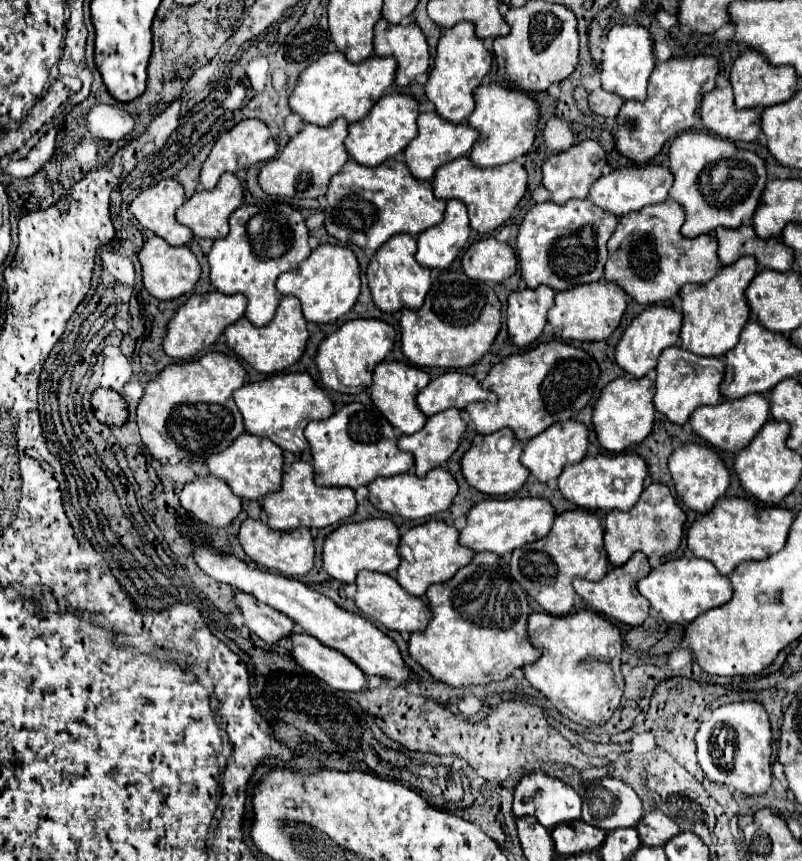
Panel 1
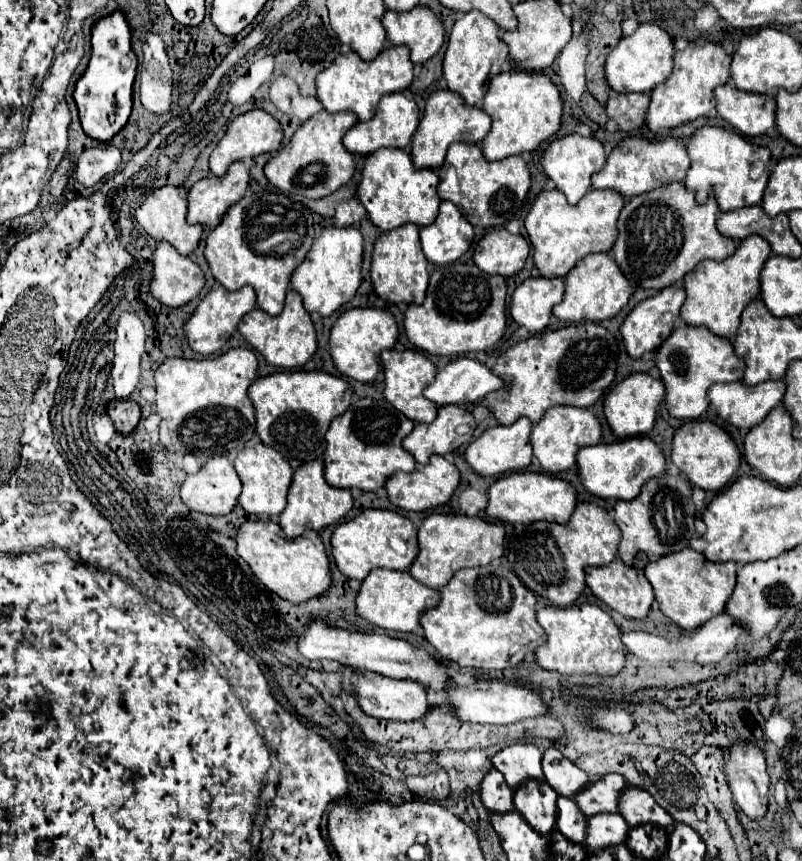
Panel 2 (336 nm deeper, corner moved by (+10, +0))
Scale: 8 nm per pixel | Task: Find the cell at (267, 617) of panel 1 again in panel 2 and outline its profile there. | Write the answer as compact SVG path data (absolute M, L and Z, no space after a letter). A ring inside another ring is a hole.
M310 622L298 638L298 652L308 658L308 660L336 660L344 666L356 668L356 670L370 670L378 672L382 676L390 678L406 678L406 680L418 680L426 688L432 688L434 692L440 692L446 688L448 676L440 670L438 660L428 654L426 650L416 650L404 640L396 640L384 634L360 634L360 632L350 632L344 628L328 626L326 622Z

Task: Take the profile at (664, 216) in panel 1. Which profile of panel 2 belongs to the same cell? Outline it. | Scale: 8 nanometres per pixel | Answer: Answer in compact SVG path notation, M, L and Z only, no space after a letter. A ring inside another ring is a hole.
M672 182L638 198L630 198L618 218L618 238L612 246L614 260L632 286L648 290L652 282L658 282L658 290L668 288L700 262L722 262L734 254L736 242L722 238L716 230L718 212L714 198L706 206L698 206L682 182Z

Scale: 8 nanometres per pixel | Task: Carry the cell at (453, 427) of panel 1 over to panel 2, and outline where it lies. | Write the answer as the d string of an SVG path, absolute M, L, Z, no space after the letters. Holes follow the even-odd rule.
M458 404L438 408L438 416L432 424L416 424L404 438L402 446L412 452L418 464L426 464L432 454L448 454L472 440L474 418Z

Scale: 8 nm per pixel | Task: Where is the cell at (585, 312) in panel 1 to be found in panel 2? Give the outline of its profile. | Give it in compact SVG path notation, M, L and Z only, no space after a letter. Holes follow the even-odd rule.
M590 254L570 274L564 278L566 292L564 300L552 308L554 316L568 324L580 324L580 322L602 322L612 316L616 316L632 296L632 286L626 282L624 274L618 270L614 258L610 254Z

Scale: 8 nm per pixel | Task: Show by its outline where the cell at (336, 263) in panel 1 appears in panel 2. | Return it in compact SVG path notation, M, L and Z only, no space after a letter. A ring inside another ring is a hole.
M324 228L304 262L294 268L290 276L290 288L302 296L304 308L308 312L318 312L320 316L330 316L342 304L350 302L360 286L360 268L362 268L362 234L354 228Z

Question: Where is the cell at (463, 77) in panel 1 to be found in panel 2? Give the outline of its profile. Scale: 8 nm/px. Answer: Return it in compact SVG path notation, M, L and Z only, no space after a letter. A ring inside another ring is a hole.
M478 10L462 14L452 26L444 62L442 62L442 72L448 84L448 90L458 94L466 106L480 106L488 90L492 60L506 54L508 54L508 46L498 38L498 26L490 18L486 18L484 14L478 14Z

